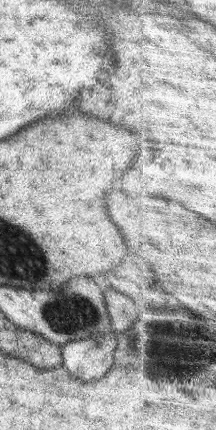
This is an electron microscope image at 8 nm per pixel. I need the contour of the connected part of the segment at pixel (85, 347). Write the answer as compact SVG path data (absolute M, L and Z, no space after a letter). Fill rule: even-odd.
M110 334L61 345L62 366L82 382L102 378L114 363L117 340Z

